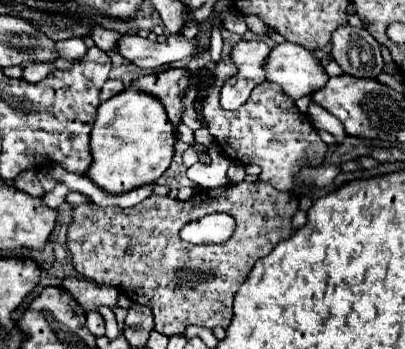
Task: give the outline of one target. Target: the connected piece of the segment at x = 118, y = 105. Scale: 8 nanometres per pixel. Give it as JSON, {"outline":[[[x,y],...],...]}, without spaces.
{"outline":[[[124,89],[98,107],[90,135],[92,167],[88,167],[86,177],[110,195],[122,195],[142,185],[150,185],[168,169],[174,155],[174,141],[174,125],[162,103],[142,91]]]}

